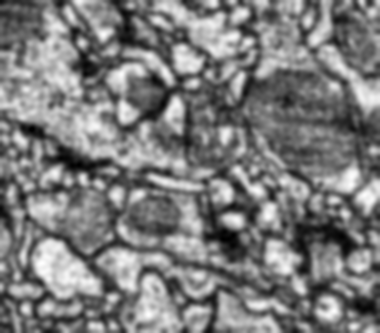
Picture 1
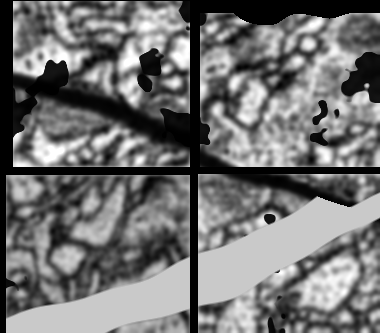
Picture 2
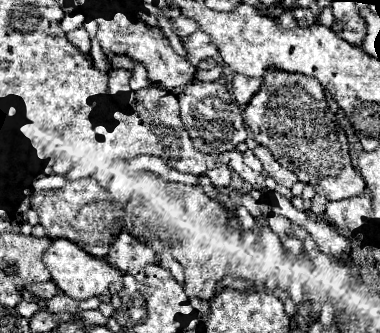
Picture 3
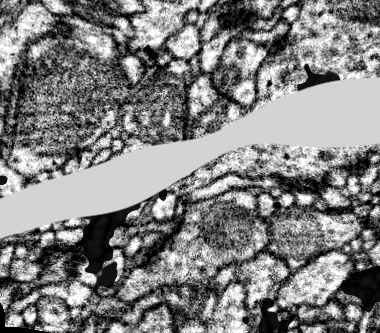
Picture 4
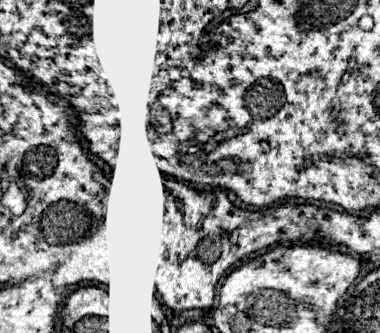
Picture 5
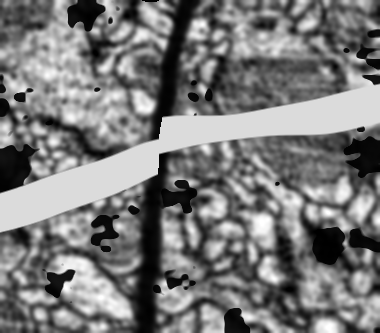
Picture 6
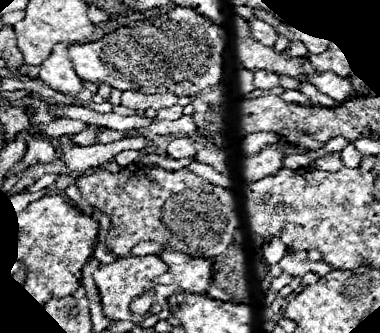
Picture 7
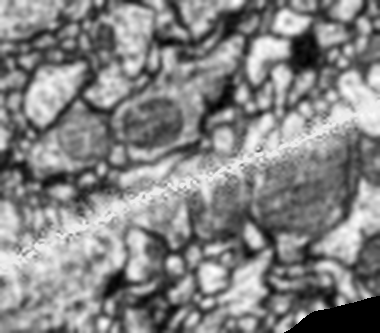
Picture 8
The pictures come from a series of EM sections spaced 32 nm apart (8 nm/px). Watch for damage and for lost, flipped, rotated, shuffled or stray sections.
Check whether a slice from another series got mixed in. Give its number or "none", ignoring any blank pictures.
5

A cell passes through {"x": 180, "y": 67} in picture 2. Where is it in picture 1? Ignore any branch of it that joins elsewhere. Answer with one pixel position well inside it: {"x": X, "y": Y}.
{"x": 186, "y": 62}

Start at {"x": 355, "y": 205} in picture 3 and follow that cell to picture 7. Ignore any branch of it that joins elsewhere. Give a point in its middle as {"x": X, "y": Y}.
{"x": 56, "y": 72}

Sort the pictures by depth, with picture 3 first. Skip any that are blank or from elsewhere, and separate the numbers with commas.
3, 7, 2, 8, 4, 1, 6

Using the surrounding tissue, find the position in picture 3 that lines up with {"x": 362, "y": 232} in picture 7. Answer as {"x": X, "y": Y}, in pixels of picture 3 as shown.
{"x": 5, "y": 66}

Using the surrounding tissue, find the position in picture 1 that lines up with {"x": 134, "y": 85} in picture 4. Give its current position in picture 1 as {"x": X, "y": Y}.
{"x": 239, "y": 103}

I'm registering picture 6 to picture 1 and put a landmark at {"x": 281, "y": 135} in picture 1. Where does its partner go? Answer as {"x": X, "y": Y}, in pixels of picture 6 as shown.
{"x": 270, "y": 145}

